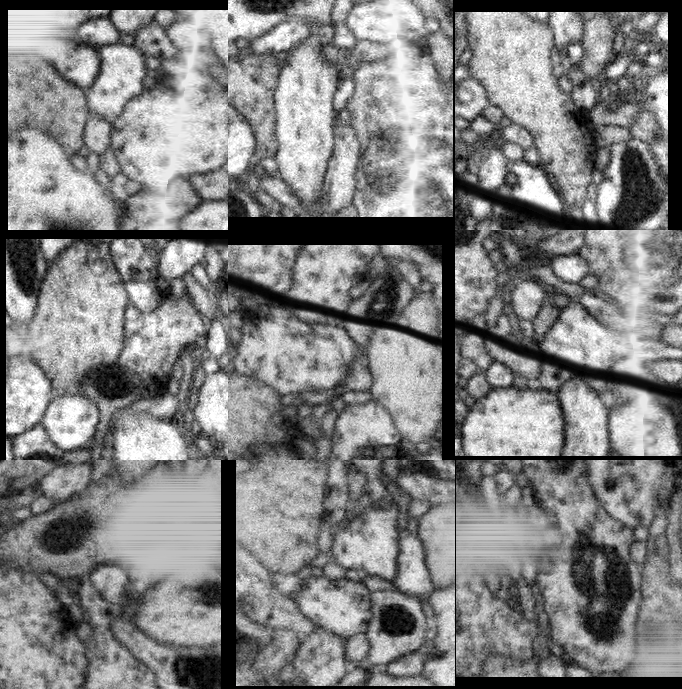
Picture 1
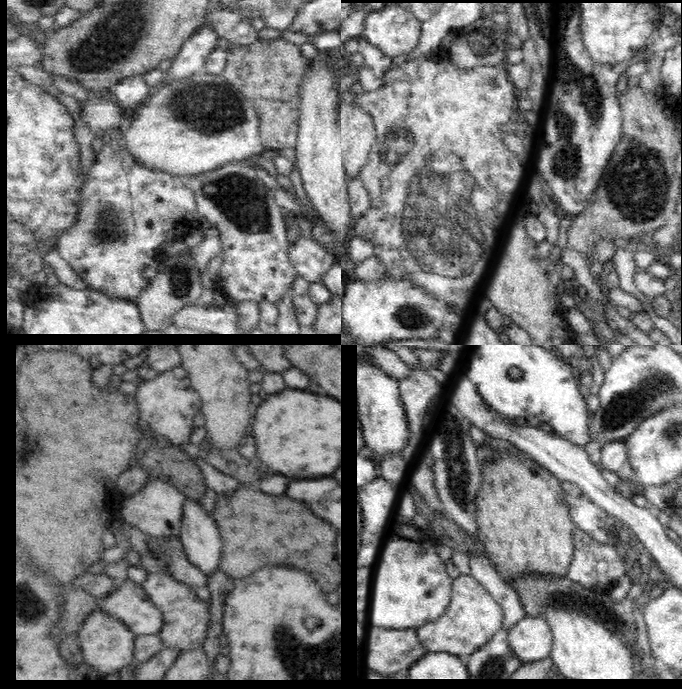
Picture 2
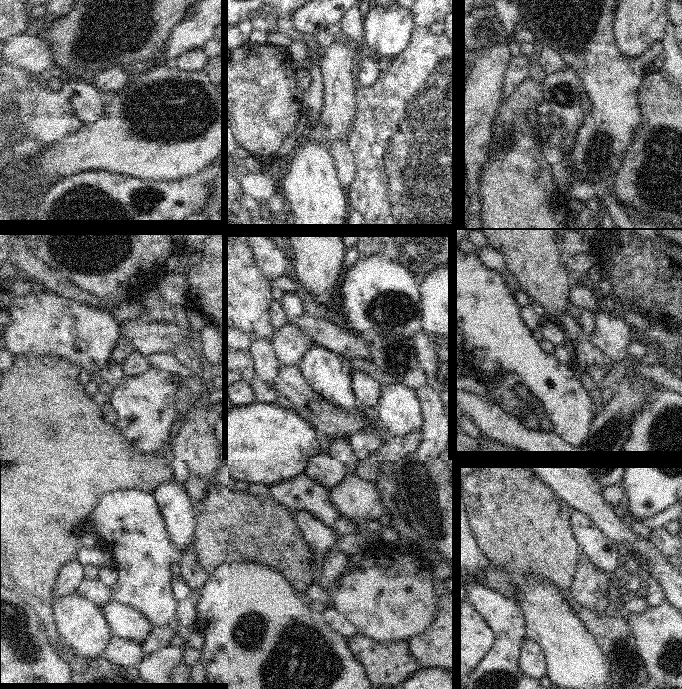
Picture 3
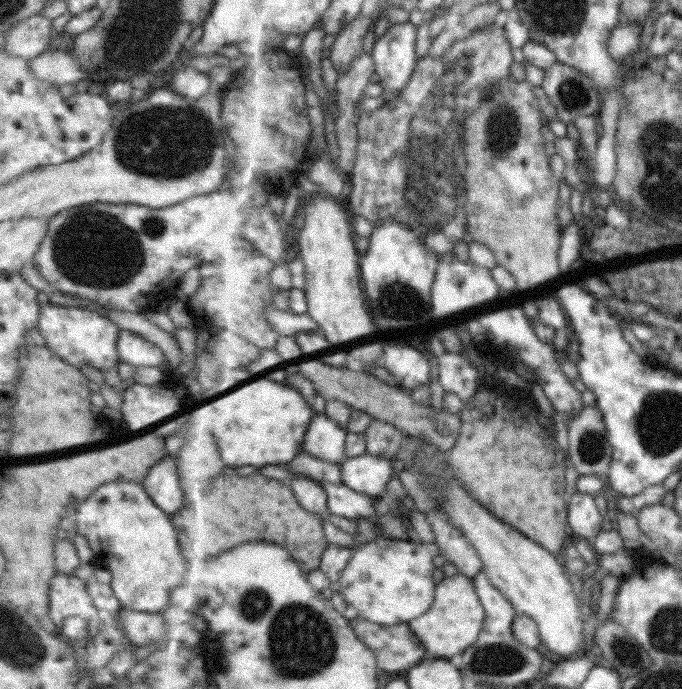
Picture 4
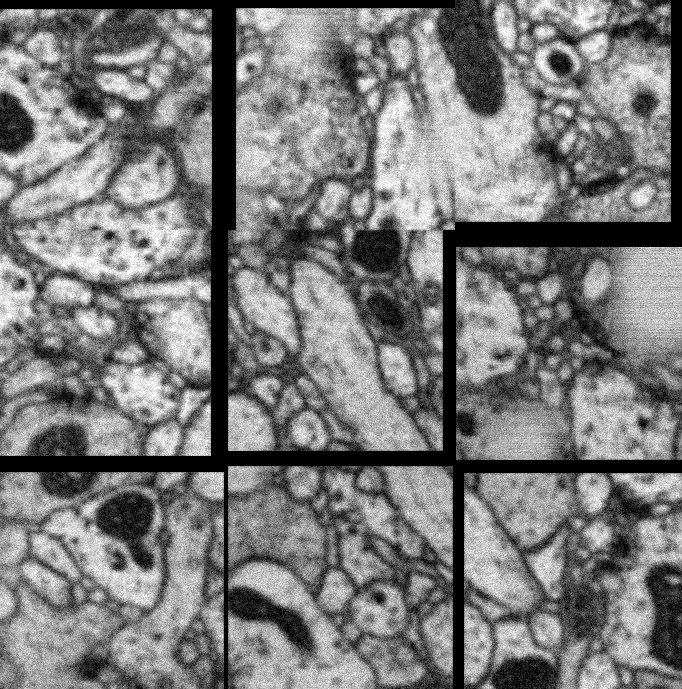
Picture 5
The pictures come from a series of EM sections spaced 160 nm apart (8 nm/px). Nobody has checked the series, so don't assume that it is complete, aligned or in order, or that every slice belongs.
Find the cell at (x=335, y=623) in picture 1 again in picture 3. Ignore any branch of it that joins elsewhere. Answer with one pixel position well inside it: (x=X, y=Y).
(x=127, y=623)

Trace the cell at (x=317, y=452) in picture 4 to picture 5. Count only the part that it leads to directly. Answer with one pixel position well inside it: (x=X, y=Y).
(x=308, y=431)

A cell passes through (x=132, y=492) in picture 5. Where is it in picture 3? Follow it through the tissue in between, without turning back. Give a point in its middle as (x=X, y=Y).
(x=131, y=527)

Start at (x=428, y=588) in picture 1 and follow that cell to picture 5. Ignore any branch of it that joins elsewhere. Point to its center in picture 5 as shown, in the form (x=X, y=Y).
(x=164, y=445)

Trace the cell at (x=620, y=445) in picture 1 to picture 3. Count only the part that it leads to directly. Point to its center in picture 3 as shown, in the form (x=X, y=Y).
(x=403, y=415)

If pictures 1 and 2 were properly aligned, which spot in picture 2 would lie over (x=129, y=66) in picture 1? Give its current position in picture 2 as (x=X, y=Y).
(x=378, y=513)

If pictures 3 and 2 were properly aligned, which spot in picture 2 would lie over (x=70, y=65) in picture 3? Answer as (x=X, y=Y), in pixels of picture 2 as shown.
(x=89, y=65)

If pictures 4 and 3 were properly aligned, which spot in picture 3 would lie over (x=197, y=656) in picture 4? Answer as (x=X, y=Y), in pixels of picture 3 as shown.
(x=200, y=666)

